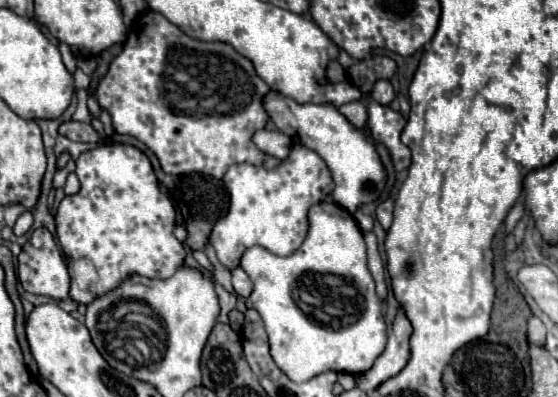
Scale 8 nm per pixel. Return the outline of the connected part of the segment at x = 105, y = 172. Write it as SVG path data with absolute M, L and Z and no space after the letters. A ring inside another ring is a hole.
M126 144L98 146L80 154L76 176L82 184L80 192L66 196L56 212L58 240L68 260L72 276L70 298L74 302L90 304L130 274L170 278L184 266L184 244L172 234L174 206L160 190L146 154Z

